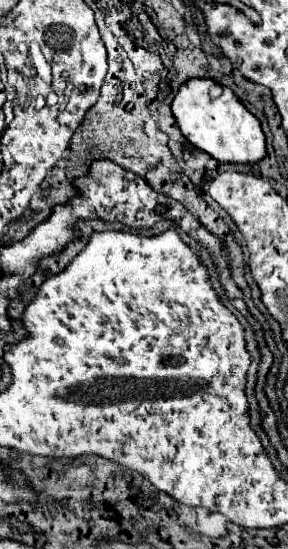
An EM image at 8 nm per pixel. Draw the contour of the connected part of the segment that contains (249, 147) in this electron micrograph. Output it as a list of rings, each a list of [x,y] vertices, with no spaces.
[[[208,78],[188,80],[176,94],[172,102],[172,114],[190,144],[210,154],[214,160],[224,164],[256,164],[266,158],[266,138],[260,120],[252,116],[238,96],[224,88],[220,98],[210,98],[210,88],[214,86]]]

